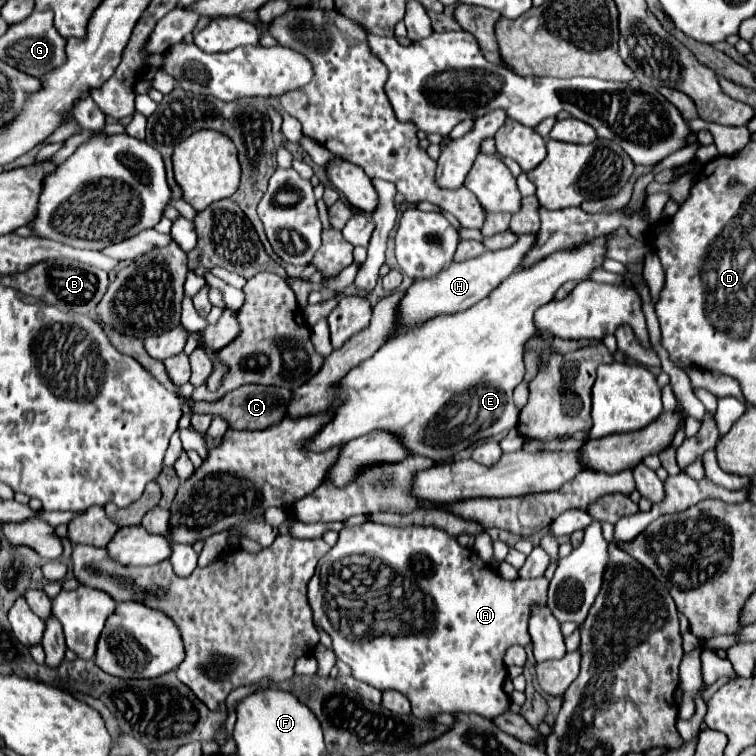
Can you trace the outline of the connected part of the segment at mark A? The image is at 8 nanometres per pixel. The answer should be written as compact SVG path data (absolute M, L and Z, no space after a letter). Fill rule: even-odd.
M364 522L358 526L344 526L340 530L340 538L338 538L336 546L330 548L330 552L324 556L324 560L320 560L320 568L316 570L316 574L308 582L308 600L310 600L310 606L314 610L314 622L318 626L322 626L332 636L332 648L334 648L336 656L352 668L352 676L356 680L372 684L380 690L402 692L412 702L412 714L420 720L432 720L434 716L438 716L442 712L450 712L450 714L460 714L460 712L470 714L472 712L472 714L478 714L484 718L494 718L494 716L506 712L508 704L510 704L508 694L502 690L502 684L508 676L508 670L504 664L504 652L510 646L516 646L516 644L526 646L532 642L532 638L528 634L530 612L532 612L532 606L546 606L548 584L550 584L550 580L544 576L532 578L532 580L522 580L522 578L504 580L476 552L460 546L456 542L456 538L448 536L448 532L444 532L442 528L424 528L424 526L396 528L396 526Z

